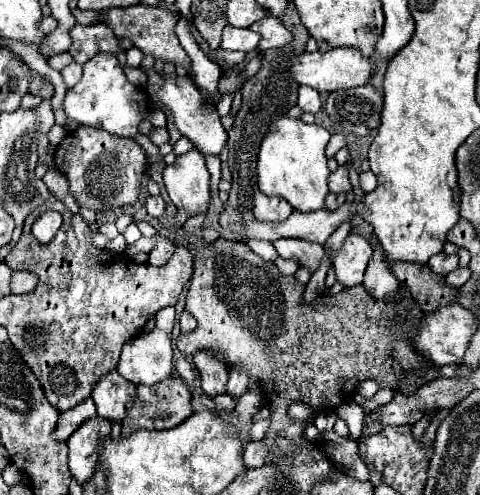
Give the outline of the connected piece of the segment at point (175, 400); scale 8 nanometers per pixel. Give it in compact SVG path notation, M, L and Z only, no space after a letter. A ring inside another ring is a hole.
M167 378L153 386L137 386L137 400L125 420L137 420L139 428L167 430L191 416L191 394L181 378Z

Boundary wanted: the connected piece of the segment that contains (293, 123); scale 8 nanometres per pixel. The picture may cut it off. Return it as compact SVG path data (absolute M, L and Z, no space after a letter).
M287 116L279 118L261 142L259 160L257 160L259 190L265 196L277 196L287 200L297 212L323 210L325 196L329 194L327 178L331 174L325 156L325 146L329 138L331 134L317 124L305 124L303 120L293 120Z

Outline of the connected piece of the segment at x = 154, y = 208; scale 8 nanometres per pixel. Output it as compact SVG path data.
M149 196L149 198L145 200L145 208L147 208L147 214L149 214L149 216L159 218L159 216L163 216L163 212L165 212L165 200L163 200L161 196Z

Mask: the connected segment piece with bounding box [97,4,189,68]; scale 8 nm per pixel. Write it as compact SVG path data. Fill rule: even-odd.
M137 4L137 6L129 6L129 8L111 8L99 14L97 22L103 22L107 26L113 28L117 38L129 38L133 42L135 48L139 48L143 54L153 56L161 62L171 62L175 66L185 66L189 68L189 56L183 50L183 46L179 44L179 38L175 36L175 24L179 22L179 14L171 12L167 8L155 8L155 6L145 6L145 4Z

